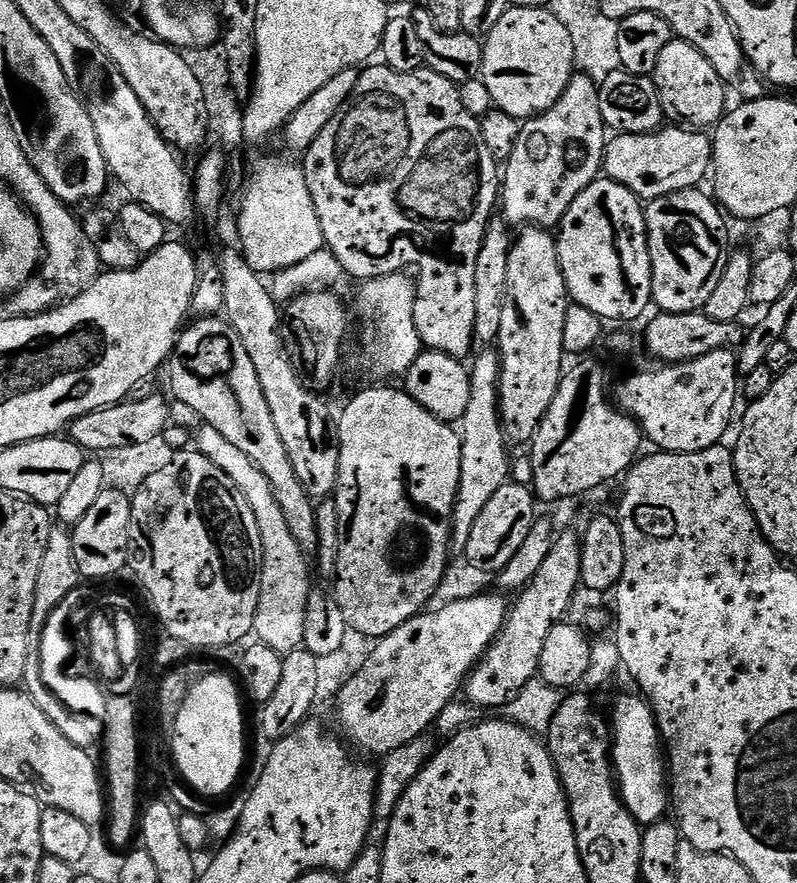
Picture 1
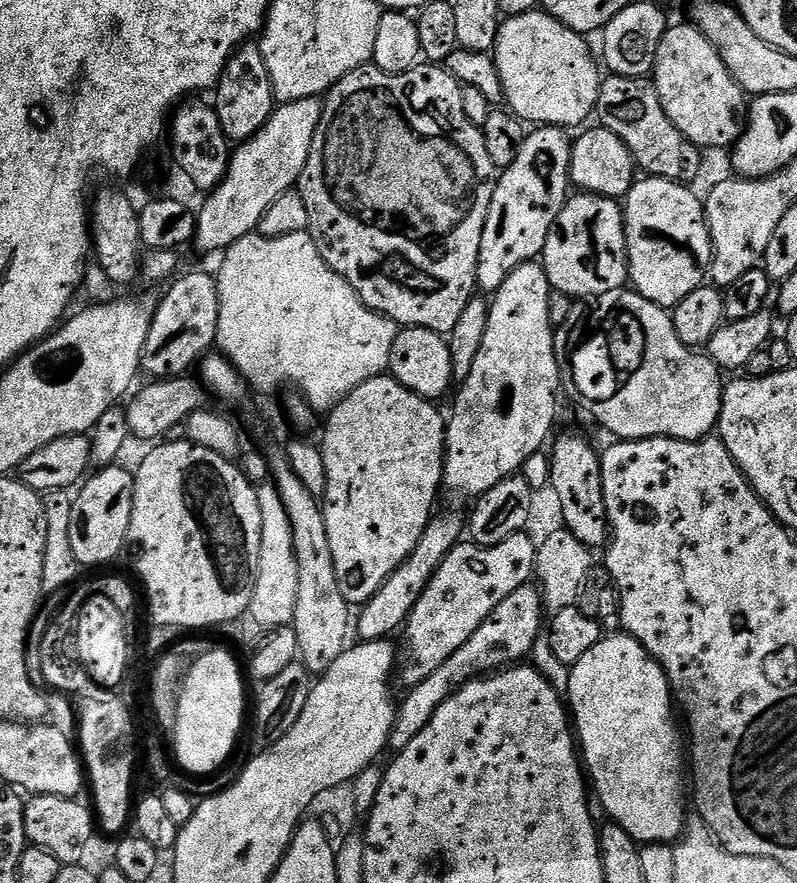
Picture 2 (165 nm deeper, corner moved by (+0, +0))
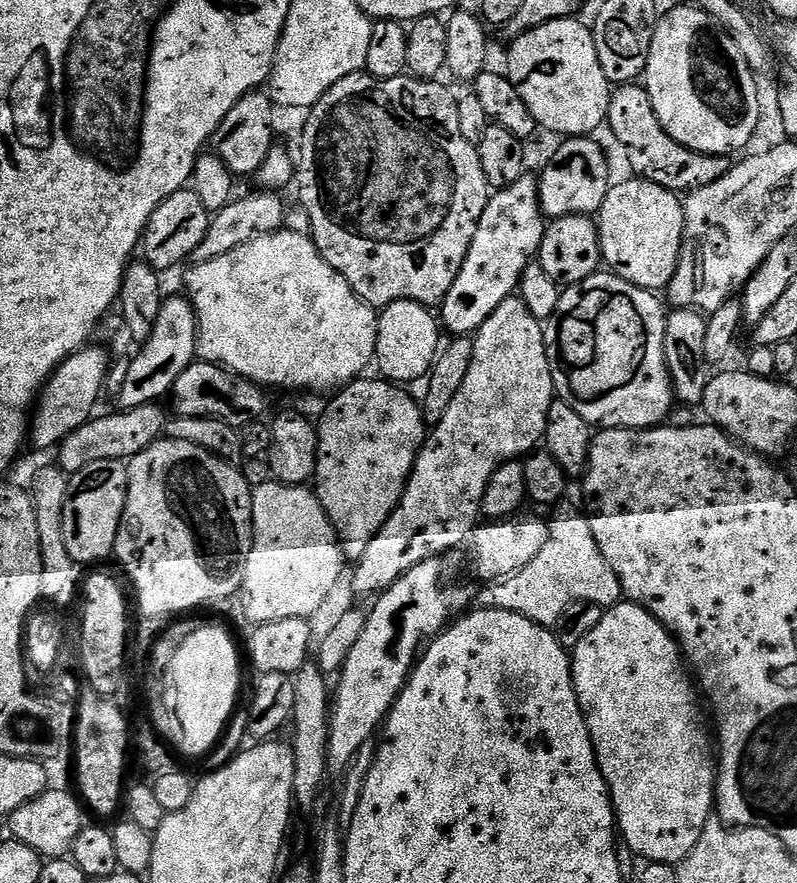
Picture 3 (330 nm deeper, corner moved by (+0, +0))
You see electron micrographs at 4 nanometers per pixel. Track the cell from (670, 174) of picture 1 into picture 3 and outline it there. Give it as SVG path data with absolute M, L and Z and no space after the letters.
M574 136L563 141L564 144L548 160L548 165L538 172L540 186L540 211L545 217L560 220L563 216L595 217L600 211L602 202L610 187L610 173L607 170L607 155L595 139L586 136Z

